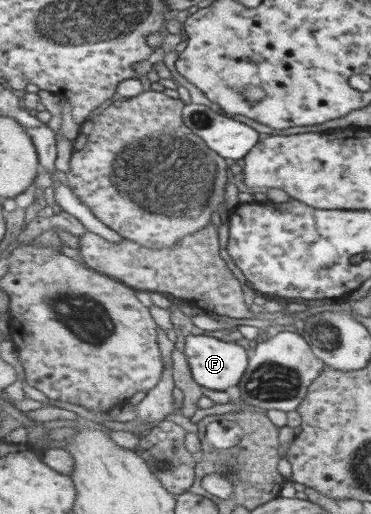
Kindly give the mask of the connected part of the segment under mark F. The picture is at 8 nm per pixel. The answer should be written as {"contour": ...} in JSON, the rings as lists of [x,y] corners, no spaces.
{"contour":[[[187,336],[183,351],[186,353],[196,382],[210,390],[224,391],[230,386],[239,385],[245,376],[247,368],[249,368],[248,352],[246,352],[244,346],[232,344],[232,342],[224,342],[224,340],[218,340],[214,336]]]}

